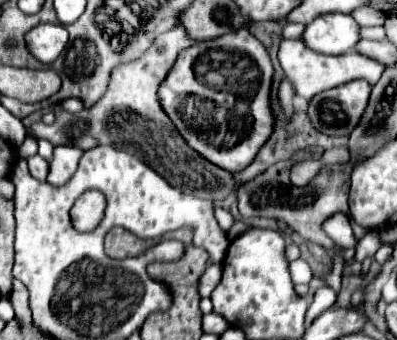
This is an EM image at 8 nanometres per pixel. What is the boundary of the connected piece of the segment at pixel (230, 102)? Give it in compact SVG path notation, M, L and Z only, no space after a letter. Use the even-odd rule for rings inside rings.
M242 25L218 39L200 41L182 51L160 83L158 99L178 133L198 155L234 173L252 163L272 133L274 119L268 103L272 73L264 45Z

